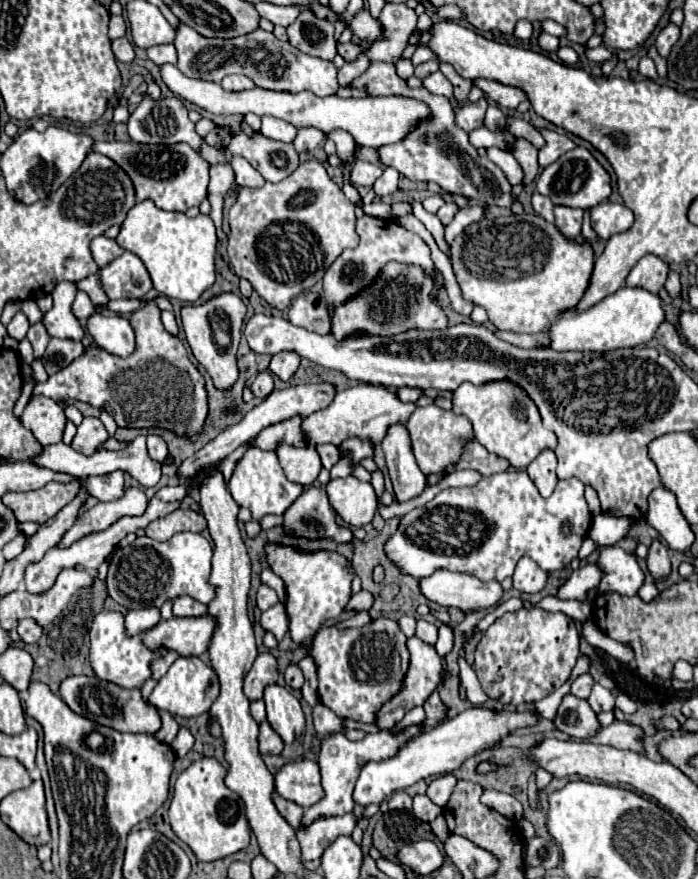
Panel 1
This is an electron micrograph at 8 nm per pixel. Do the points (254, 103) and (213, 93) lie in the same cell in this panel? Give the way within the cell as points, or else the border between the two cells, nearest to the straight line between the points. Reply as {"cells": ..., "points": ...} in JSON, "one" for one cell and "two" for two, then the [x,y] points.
{"cells":"one","points":[[233,102]]}

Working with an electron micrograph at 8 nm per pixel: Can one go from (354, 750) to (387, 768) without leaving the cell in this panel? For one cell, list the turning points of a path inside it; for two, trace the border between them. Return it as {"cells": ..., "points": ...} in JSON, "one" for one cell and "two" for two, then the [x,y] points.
{"cells":"two","points":[[353,795],[360,771],[368,761],[381,761],[382,759],[393,757],[393,754],[396,754],[397,750],[405,742],[413,738]]}

